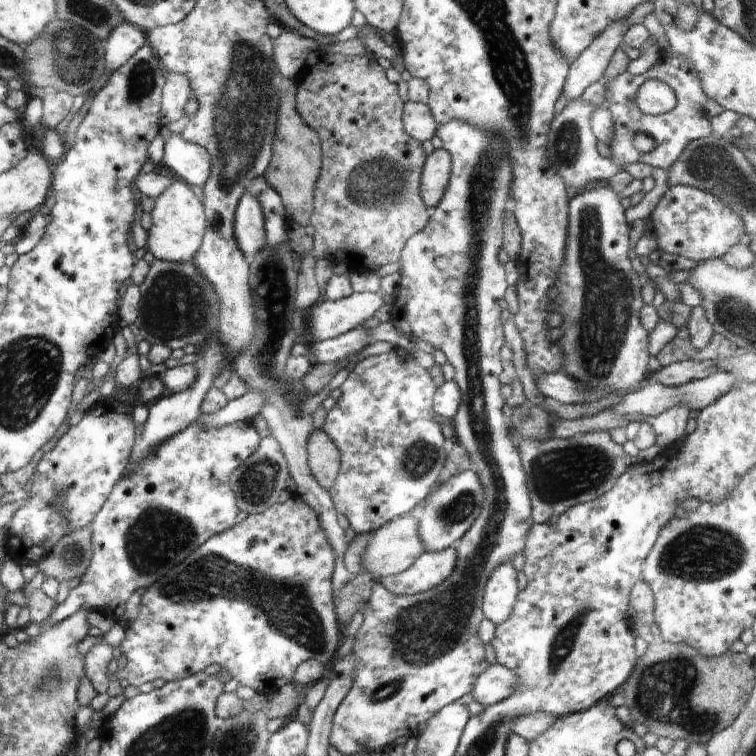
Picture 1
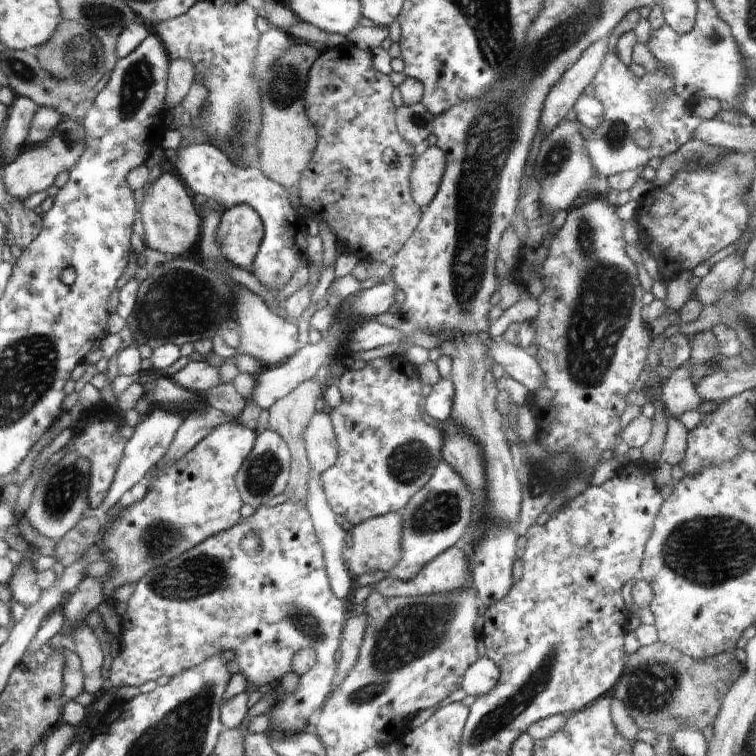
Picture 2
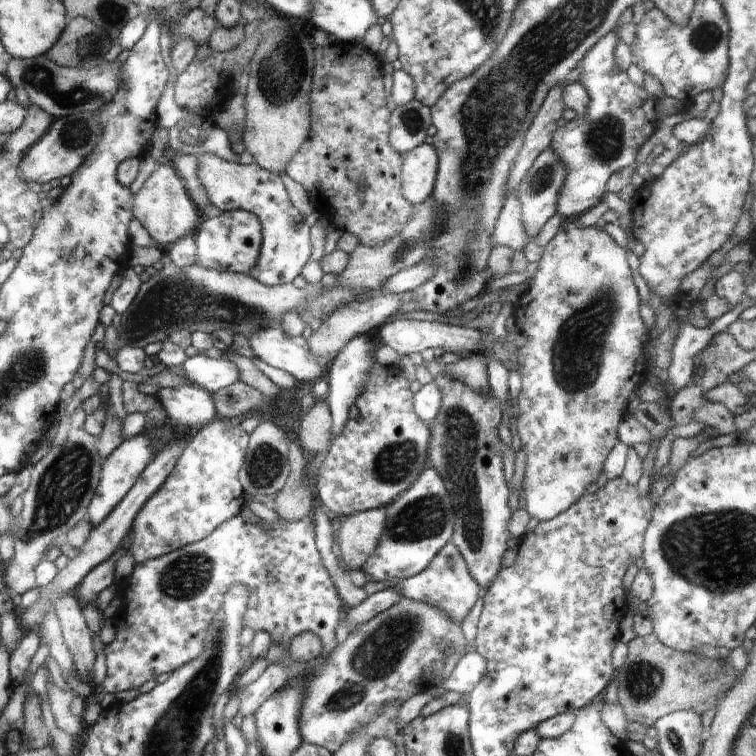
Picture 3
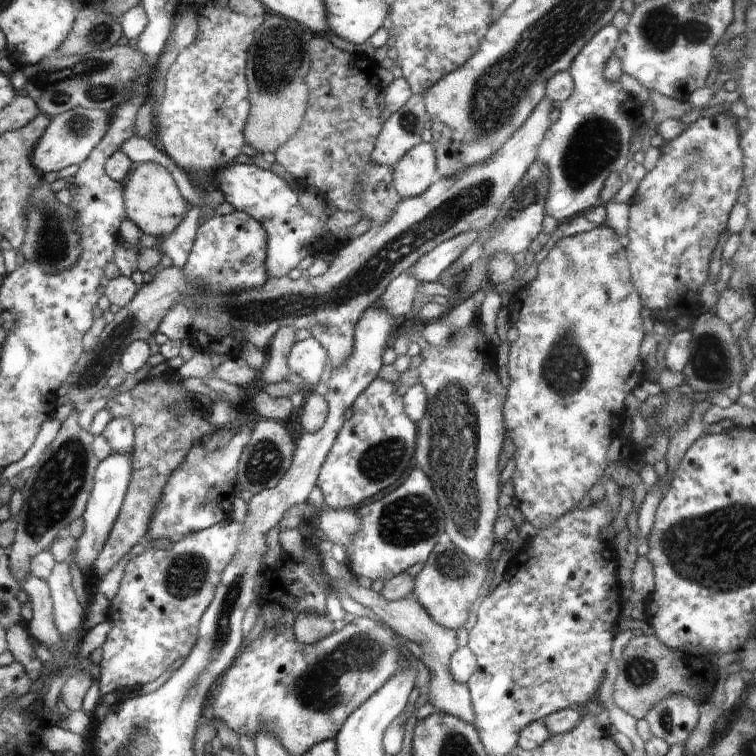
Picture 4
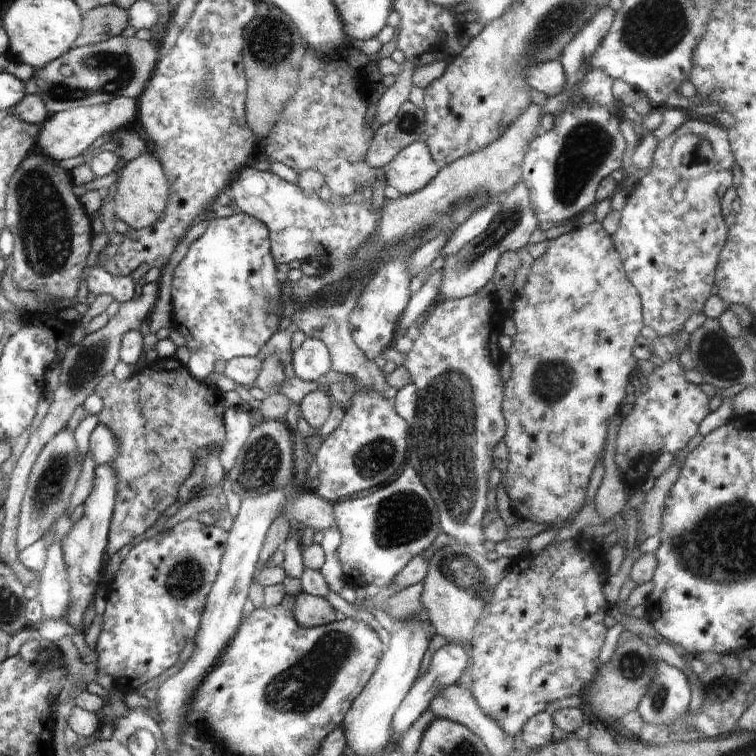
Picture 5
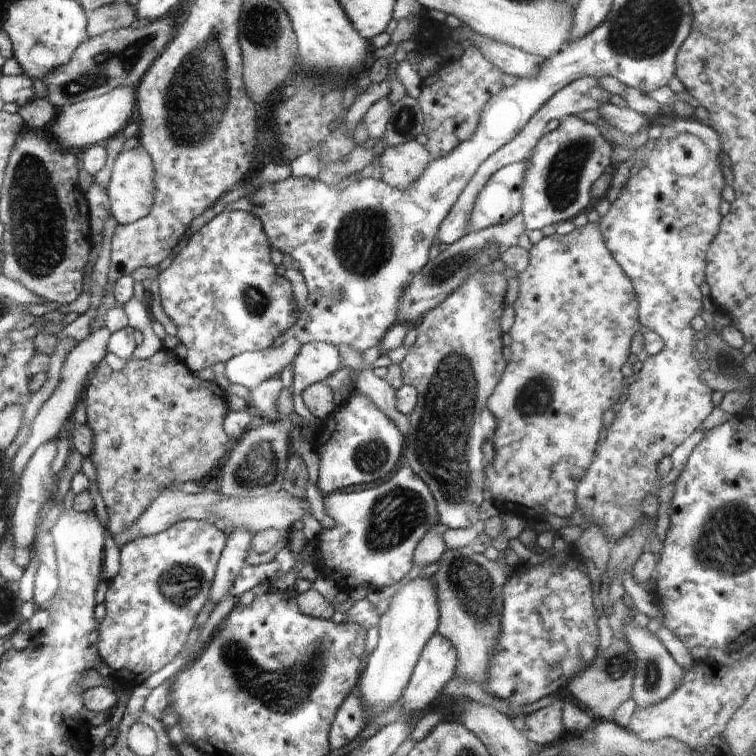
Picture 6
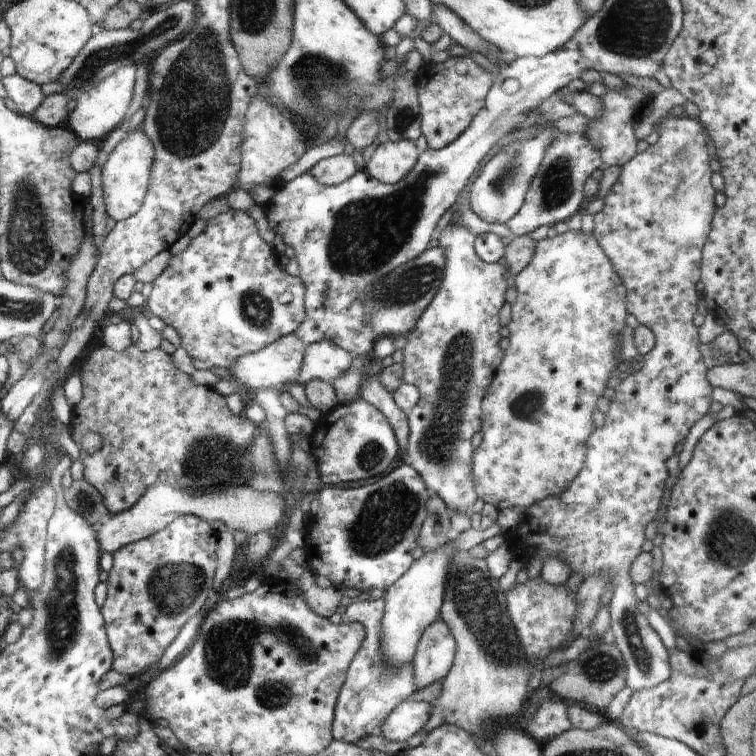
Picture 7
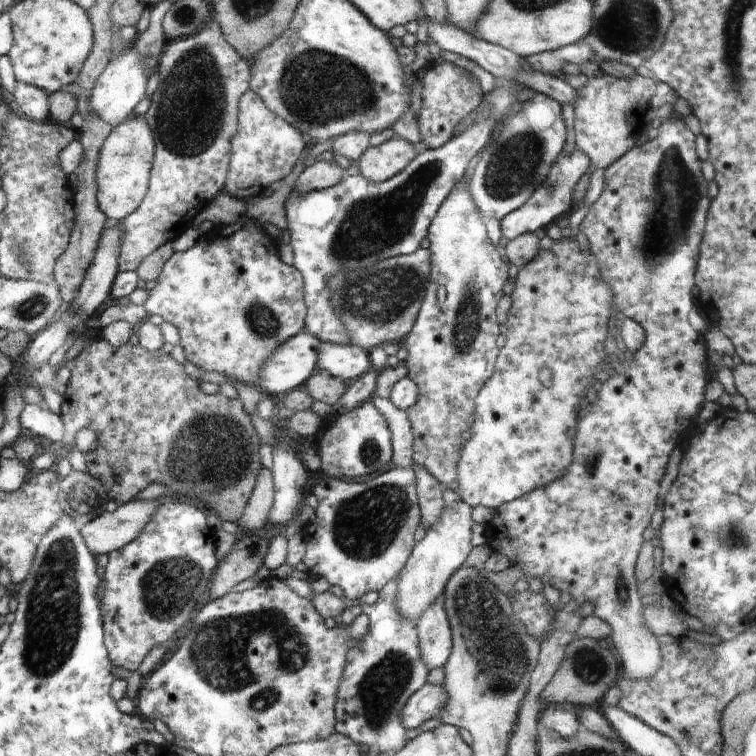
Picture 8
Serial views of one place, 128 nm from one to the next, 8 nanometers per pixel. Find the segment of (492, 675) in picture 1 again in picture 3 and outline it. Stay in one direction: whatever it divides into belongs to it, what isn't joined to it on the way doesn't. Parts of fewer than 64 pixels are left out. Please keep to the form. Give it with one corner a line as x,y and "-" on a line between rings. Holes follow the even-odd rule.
466,652
455,663
443,686
447,691
469,694
486,675
486,668
485,659
479,653

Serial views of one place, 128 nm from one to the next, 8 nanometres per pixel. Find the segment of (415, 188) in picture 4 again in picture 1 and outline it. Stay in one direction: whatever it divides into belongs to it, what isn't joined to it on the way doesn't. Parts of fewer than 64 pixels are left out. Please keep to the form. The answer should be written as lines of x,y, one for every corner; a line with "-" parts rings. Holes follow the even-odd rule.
445,149
426,156
420,176
419,194
425,208
433,210
445,194
451,174
451,157

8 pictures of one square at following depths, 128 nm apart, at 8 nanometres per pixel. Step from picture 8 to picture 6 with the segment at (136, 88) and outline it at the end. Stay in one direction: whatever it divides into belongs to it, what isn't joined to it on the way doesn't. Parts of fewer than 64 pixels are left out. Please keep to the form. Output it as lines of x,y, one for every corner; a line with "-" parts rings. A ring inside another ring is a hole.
128,86
114,88
104,96
96,96
96,98
71,104
64,112
57,114
56,120
48,130
52,137
58,138
62,146
66,146
68,150
78,150
84,146
102,144
102,140
118,134
128,124
132,112
134,112
134,89

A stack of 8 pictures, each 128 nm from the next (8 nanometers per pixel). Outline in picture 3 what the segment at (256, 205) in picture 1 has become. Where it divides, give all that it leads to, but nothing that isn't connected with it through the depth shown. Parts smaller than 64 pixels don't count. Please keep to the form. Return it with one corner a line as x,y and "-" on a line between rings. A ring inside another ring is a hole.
237,209
222,211
216,218
202,217
194,238
195,265
204,269
225,269
246,275
257,264
263,237
258,218
250,212

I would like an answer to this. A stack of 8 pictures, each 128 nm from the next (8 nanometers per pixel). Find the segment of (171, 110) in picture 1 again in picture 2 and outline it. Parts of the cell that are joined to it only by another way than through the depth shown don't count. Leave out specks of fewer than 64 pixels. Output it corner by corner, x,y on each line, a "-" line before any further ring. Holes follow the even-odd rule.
171,59
167,74
166,108
173,108
186,96
194,80
194,68
186,60

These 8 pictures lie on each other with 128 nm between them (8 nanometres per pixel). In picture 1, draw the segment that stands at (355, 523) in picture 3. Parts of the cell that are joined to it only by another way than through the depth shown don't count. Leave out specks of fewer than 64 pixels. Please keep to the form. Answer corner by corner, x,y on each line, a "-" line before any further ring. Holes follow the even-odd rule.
402,515
370,532
363,553
363,571
368,572
374,578
388,577
401,574
406,571
423,553
426,552
418,537
418,524
415,516

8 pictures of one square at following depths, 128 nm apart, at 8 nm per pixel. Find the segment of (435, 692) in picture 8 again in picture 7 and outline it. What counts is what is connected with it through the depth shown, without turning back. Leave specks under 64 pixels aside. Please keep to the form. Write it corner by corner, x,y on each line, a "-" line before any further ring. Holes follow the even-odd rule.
420,700
401,702
382,724
379,735
391,742
404,742
424,727
432,703

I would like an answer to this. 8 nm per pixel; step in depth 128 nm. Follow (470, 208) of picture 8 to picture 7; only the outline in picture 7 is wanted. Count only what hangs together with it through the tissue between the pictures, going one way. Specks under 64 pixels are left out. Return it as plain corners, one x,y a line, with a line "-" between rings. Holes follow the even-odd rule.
451,222
442,230
438,242
446,250
446,268
443,270
440,290
430,301
428,308
422,312
414,330
406,334
407,342
402,354
404,360
403,382
416,386
420,400
408,414
409,436
405,456
410,458
410,466
420,474
431,494
436,494
446,503
450,512
474,512
474,503
478,499
472,480
472,454
474,448
470,440
476,432
482,430
481,402
498,366
502,362
504,351
498,345
500,342
500,309
506,302
507,265
498,261
487,263
476,254
474,236
460,224

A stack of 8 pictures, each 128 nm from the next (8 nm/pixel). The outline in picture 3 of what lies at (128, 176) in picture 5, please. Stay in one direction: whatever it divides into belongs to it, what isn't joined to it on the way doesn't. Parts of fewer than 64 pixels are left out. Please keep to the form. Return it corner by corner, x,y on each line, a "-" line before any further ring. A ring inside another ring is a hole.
158,164
144,185
133,197
133,210
140,224
159,244
160,248
179,240
185,233
196,232
202,214
186,188
185,180
174,167

